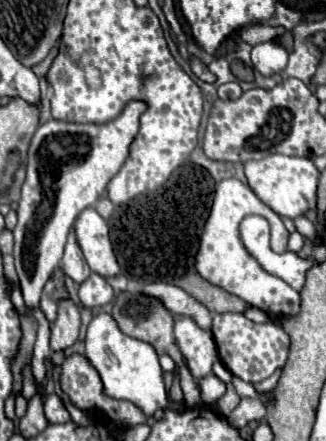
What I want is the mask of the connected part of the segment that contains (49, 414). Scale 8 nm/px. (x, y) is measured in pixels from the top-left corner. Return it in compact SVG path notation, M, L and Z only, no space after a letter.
M48 394L46 402L44 402L44 412L50 424L66 424L70 422L70 412L66 410L62 398L58 394Z

